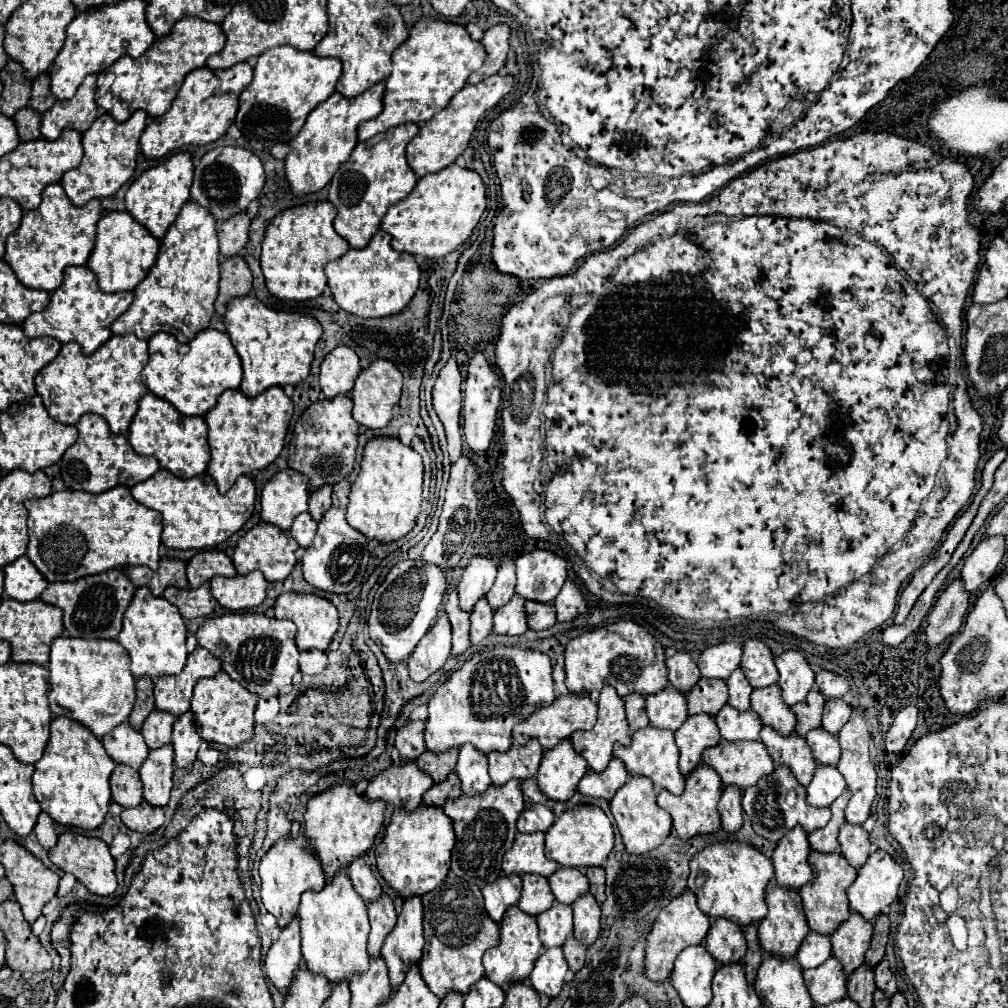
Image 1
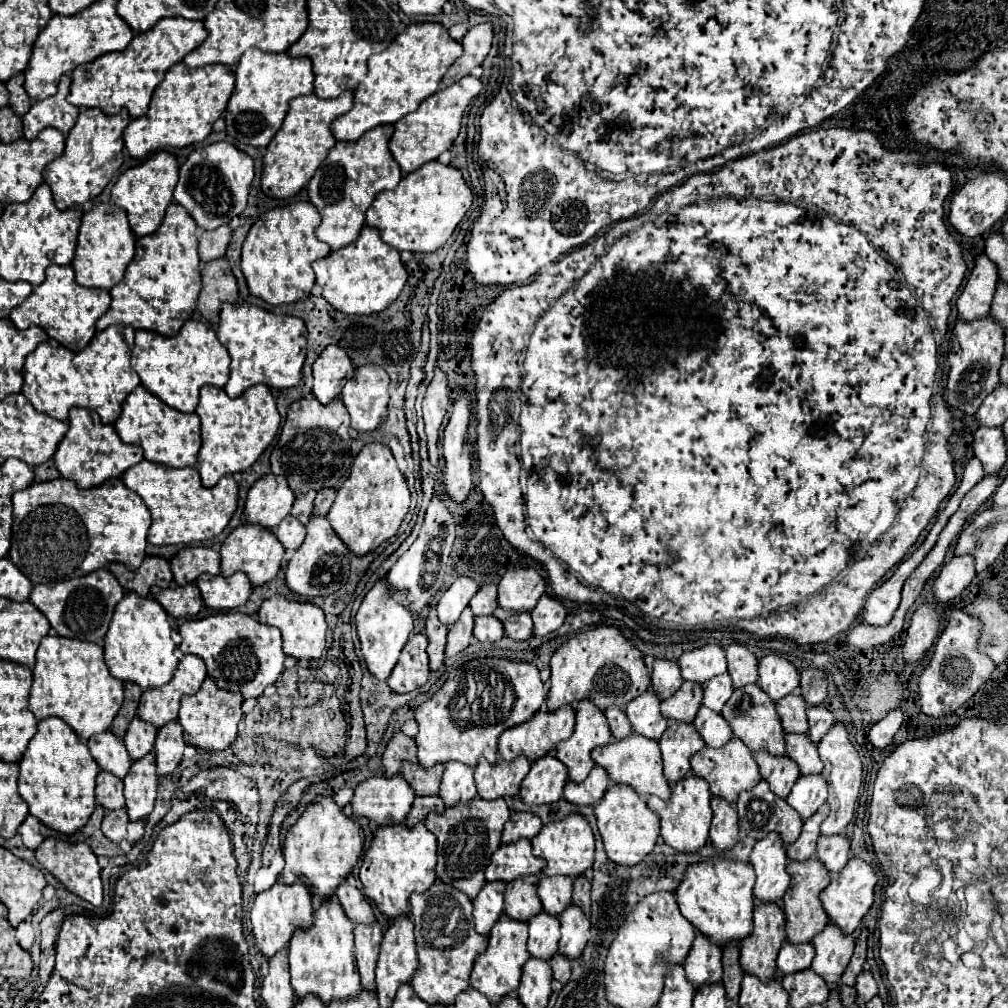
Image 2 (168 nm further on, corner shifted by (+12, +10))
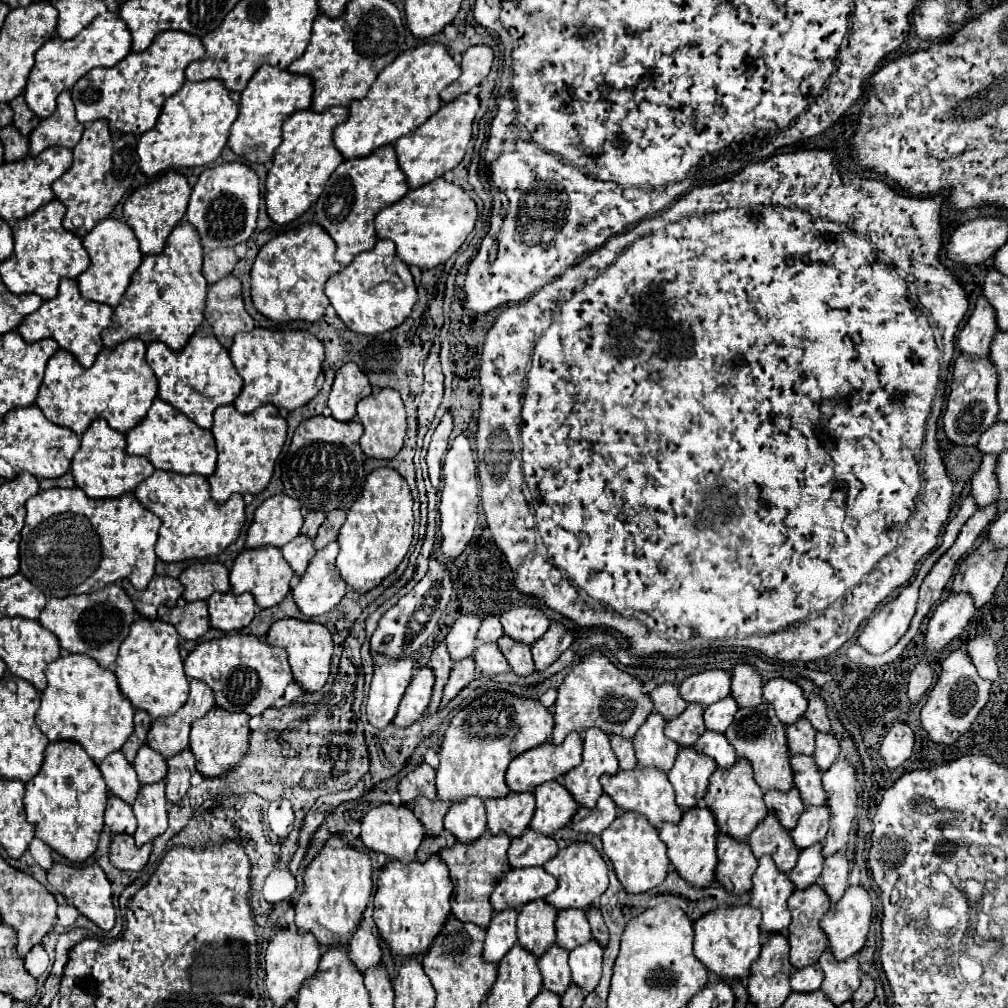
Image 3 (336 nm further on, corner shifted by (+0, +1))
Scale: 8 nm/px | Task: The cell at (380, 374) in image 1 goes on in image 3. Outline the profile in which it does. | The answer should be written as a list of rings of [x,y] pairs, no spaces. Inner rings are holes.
[[[382,388],[366,396],[364,400],[358,402],[358,420],[364,426],[364,434],[360,438],[360,446],[364,454],[372,458],[394,458],[402,444],[404,444],[404,434],[406,434],[406,414],[404,414],[404,404],[402,398],[396,390],[392,388]]]

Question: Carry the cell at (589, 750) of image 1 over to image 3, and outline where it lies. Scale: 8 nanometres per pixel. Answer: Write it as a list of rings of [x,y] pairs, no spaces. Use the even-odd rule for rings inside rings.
[[[588,728],[584,732],[582,764],[566,772],[560,782],[572,792],[578,804],[592,808],[602,794],[600,776],[616,772],[618,762],[614,750],[610,748],[610,736],[600,728]]]

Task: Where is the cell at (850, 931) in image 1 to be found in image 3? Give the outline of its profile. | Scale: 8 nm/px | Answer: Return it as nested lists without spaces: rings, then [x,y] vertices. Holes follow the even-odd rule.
[[[826,948],[818,960],[820,968],[824,970],[824,982],[820,990],[836,1004],[844,1004],[852,1000],[852,994],[860,986],[860,966],[854,956],[846,960],[836,960],[832,950]]]

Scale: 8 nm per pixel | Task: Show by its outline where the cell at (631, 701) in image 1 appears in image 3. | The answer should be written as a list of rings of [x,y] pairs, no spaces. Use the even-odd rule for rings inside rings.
[[[612,734],[610,736],[610,744],[612,744],[612,750],[616,752],[618,756],[618,762],[620,762],[620,768],[622,770],[632,770],[636,766],[636,754],[634,754],[634,746],[628,738],[622,738],[618,734]]]

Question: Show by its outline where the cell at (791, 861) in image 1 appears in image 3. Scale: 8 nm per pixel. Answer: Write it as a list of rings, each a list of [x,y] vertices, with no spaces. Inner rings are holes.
[[[762,856],[752,878],[752,898],[750,904],[762,910],[762,930],[764,932],[786,932],[790,924],[788,898],[794,892],[794,884],[778,870],[772,858]]]

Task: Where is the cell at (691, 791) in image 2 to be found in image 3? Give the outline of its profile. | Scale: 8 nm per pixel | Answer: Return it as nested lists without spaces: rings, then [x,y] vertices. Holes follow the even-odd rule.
[[[694,806],[684,812],[678,824],[664,822],[660,828],[660,838],[668,846],[668,858],[682,878],[692,882],[694,886],[708,886],[714,880],[714,870],[718,864],[716,856],[716,818],[708,806]]]

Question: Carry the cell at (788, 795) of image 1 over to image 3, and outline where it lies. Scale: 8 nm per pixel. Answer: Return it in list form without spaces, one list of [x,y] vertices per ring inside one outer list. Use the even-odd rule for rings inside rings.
[[[768,814],[766,818],[762,818],[748,836],[748,842],[756,858],[770,854],[776,866],[784,872],[790,872],[792,866],[796,866],[800,848],[794,844],[790,832],[780,824],[776,814]]]

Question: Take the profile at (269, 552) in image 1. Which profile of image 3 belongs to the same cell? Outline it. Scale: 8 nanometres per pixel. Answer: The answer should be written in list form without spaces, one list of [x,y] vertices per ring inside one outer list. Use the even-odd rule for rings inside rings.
[[[262,546],[262,548],[254,548],[254,550],[244,550],[242,554],[238,554],[238,558],[234,560],[234,566],[230,570],[230,586],[232,586],[234,594],[252,592],[254,600],[260,608],[270,608],[284,600],[284,596],[290,590],[292,576],[294,576],[292,568],[284,560],[280,548]]]

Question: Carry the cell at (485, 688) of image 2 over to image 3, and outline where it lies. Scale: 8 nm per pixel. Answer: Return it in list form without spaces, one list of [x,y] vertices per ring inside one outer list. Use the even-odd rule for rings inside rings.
[[[506,690],[484,692],[460,708],[450,720],[440,744],[436,790],[440,800],[458,802],[466,796],[496,798],[510,792],[504,774],[512,758],[540,746],[552,734],[554,712],[538,698],[522,698]]]

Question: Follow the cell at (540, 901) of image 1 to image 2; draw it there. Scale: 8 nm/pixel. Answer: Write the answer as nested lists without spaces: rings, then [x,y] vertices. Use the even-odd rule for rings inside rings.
[[[538,875],[520,877],[506,885],[504,891],[506,915],[516,921],[530,921],[536,913],[542,911],[542,903],[538,897]]]

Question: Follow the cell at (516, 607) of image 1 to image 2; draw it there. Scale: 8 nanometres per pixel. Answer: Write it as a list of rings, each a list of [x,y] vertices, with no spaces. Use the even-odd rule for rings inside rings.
[[[492,615],[488,617],[476,617],[476,625],[474,625],[474,639],[478,643],[490,645],[496,643],[504,637],[504,627],[500,625],[500,621]]]

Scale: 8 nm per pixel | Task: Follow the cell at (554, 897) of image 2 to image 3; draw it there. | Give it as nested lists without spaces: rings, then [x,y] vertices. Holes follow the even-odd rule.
[[[580,908],[558,910],[556,944],[560,944],[566,950],[572,950],[578,944],[584,944],[588,938],[592,938],[592,934],[590,934],[590,924],[584,910]]]

